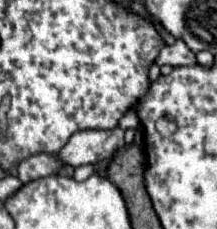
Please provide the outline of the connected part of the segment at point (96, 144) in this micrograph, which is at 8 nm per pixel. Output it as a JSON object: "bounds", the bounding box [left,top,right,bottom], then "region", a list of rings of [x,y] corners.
{"bounds":[55,129,115,167],"region":[[[87,129],[75,133],[67,145],[55,155],[61,163],[79,167],[79,165],[95,165],[97,161],[111,159],[115,149],[107,149],[105,143],[113,135],[113,131],[101,131],[101,129]]]}

